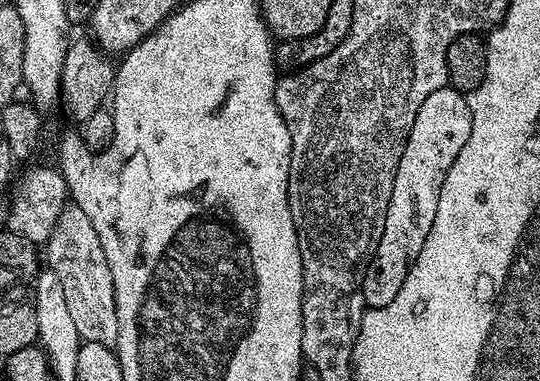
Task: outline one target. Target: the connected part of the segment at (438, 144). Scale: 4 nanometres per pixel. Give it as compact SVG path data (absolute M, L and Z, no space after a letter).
M447 86L424 98L416 114L416 122L412 122L404 154L400 154L400 166L396 170L392 198L388 202L384 234L380 234L380 242L366 267L366 277L362 283L366 308L388 306L388 302L400 294L400 286L404 286L404 278L412 262L416 262L424 246L424 238L428 238L428 230L432 230L436 202L440 202L440 186L444 186L444 178L452 162L456 162L456 154L464 150L464 142L468 142L471 130L470 102L457 88Z

